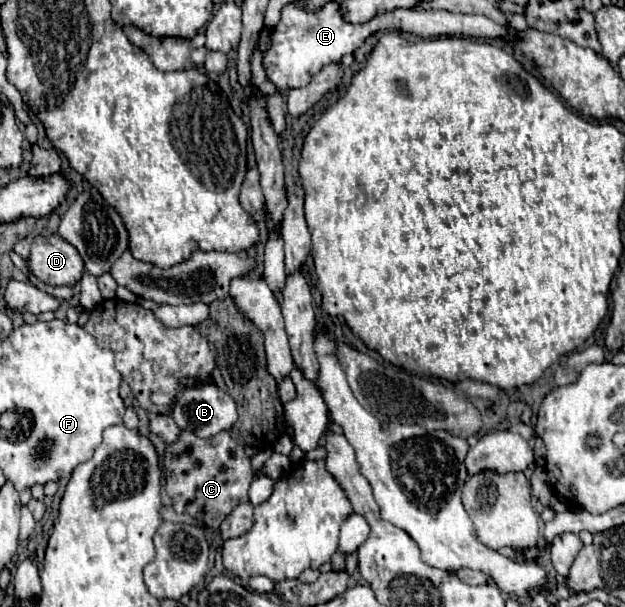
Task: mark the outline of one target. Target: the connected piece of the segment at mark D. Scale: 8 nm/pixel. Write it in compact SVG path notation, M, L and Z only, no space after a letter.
M60 235L36 237L32 243L28 267L40 281L54 287L74 285L84 275L80 253Z

